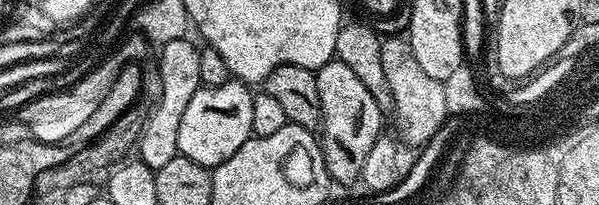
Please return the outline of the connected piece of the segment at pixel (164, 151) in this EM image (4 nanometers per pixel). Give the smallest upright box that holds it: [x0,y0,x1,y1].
[135,37,202,171]

